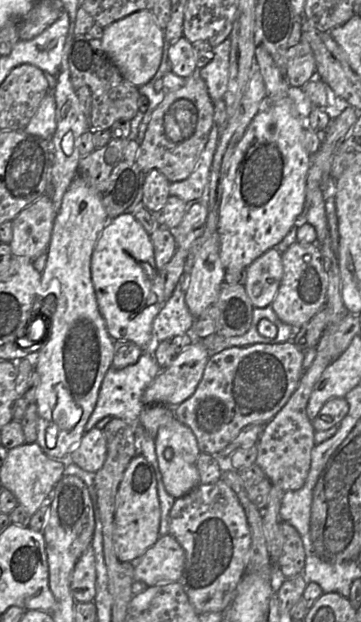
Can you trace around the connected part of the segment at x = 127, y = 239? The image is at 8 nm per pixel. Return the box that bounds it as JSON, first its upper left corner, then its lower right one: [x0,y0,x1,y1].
[91,213,165,355]

